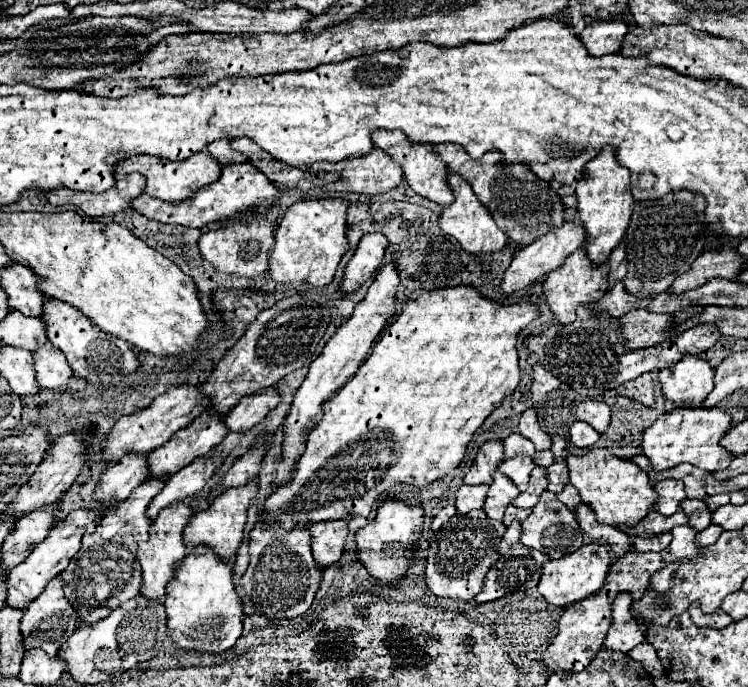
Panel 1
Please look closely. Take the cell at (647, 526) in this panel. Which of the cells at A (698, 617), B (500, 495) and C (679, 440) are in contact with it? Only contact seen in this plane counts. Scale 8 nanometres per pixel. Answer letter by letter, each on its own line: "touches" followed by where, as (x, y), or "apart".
A: apart
B: apart
C: apart

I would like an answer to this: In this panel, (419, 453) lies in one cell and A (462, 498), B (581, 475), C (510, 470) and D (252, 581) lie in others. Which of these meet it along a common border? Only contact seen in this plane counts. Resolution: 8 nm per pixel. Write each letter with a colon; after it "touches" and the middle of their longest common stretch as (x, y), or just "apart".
A: apart
B: apart
C: apart
D: touches (281, 526)

